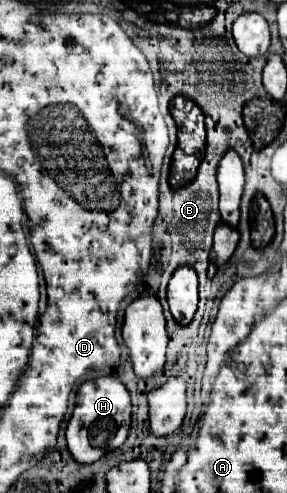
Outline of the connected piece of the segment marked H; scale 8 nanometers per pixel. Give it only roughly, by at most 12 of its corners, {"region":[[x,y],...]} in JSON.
{"region":[[113,376],[85,382],[67,426],[79,464],[123,446],[131,398]]}

